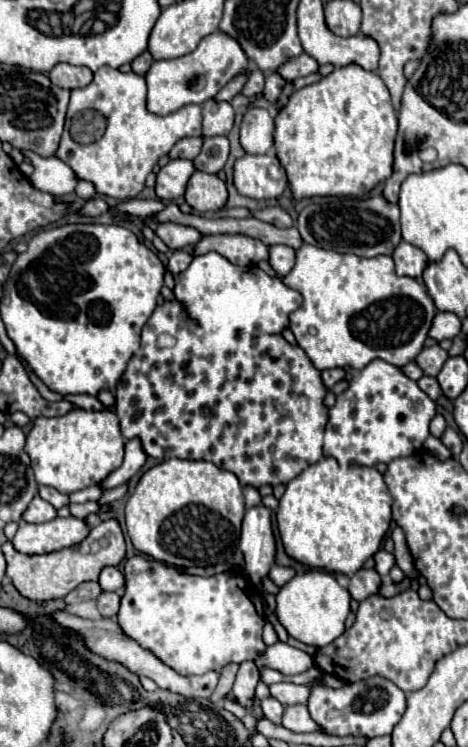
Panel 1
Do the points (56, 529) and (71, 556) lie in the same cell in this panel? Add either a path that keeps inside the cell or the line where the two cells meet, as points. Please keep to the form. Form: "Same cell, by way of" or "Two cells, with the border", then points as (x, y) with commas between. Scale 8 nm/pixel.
Two cells, with the border (11, 541), (20, 553), (51, 553), (52, 551), (59, 551), (60, 549), (82, 543), (90, 534), (91, 529)

